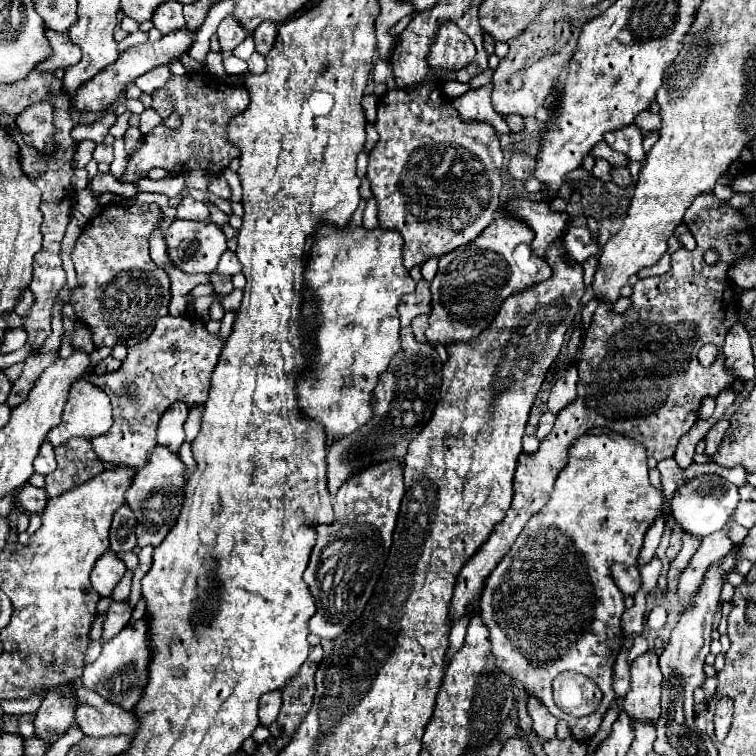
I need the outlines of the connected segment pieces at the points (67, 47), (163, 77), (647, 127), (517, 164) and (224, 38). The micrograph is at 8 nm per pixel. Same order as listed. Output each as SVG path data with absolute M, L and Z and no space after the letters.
M47 30L47 38L53 48L53 56L37 66L39 72L55 72L59 68L69 68L81 60L81 50L71 42L69 34Z
M161 66L161 68L153 68L149 74L143 74L141 78L137 78L135 84L137 84L143 92L151 94L153 90L165 86L165 82L169 80L169 76L171 76L169 66Z
M645 110L645 112L641 112L641 114L635 118L635 124L641 128L643 134L647 134L647 132L651 132L651 130L659 130L661 118L659 118L659 114L653 114L651 110Z
M513 153L509 162L509 174L515 180L527 180L533 178L536 161L525 153Z
M227 16L219 24L217 36L221 42L221 50L233 50L235 46L239 46L247 38L247 30L241 28L241 24L233 16Z

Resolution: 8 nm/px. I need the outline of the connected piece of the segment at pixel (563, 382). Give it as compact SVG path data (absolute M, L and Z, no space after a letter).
M571 366L569 370L565 370L565 374L555 382L555 386L549 392L549 402L547 408L551 414L559 414L559 410L563 410L565 406L569 406L571 402L575 402L577 398L577 368Z

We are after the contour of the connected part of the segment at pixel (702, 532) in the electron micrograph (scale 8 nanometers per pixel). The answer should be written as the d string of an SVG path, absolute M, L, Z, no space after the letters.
M701 476L695 480L687 480L687 484L673 498L673 518L683 526L685 532L695 536L707 536L721 530L739 504L739 490L735 484L727 482L721 476Z

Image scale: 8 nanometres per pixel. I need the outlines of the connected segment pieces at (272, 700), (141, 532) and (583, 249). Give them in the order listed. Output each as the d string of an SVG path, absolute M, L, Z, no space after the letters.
M269 692L261 696L259 702L259 722L271 726L281 710L281 692Z
M157 446L153 454L149 456L149 462L145 468L137 470L137 476L131 484L131 488L125 492L125 500L129 508L137 514L137 544L143 548L147 544L159 546L163 538L169 534L169 530L175 526L177 516L183 506L183 486L185 486L185 472L187 466L167 446Z
M571 228L565 234L565 252L571 260L575 262L585 262L589 256L597 256L599 254L599 240L593 238L589 228Z

